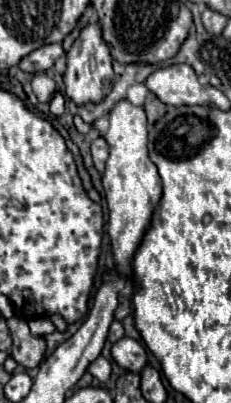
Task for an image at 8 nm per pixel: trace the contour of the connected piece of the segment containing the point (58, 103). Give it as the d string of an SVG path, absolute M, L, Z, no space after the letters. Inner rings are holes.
M56 91L52 101L49 103L49 110L52 115L60 116L65 111L65 99L63 95Z

